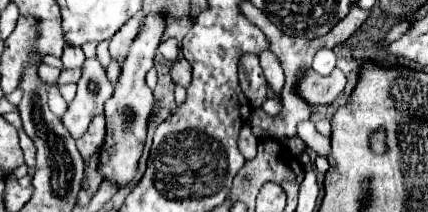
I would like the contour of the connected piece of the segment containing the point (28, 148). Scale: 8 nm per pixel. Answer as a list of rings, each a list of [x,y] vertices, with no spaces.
[[[19,133],[19,137],[21,137],[21,149],[25,153],[25,163],[29,165],[29,169],[35,169],[35,145],[25,133]]]

